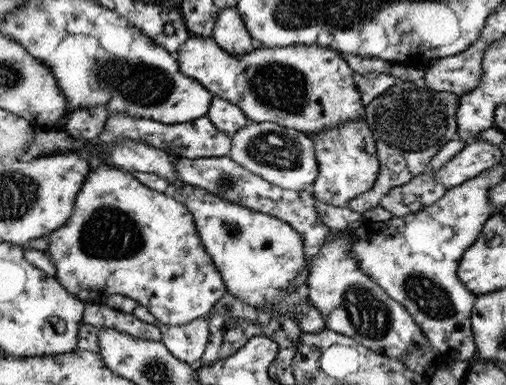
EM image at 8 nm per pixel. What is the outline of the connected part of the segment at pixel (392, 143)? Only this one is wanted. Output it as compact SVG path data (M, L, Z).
M397 82L364 106L365 123L375 140L378 174L367 191L353 197L346 207L362 214L379 205L379 198L389 190L423 172L431 156L448 141L457 140L455 111L458 96L433 91L422 82Z

